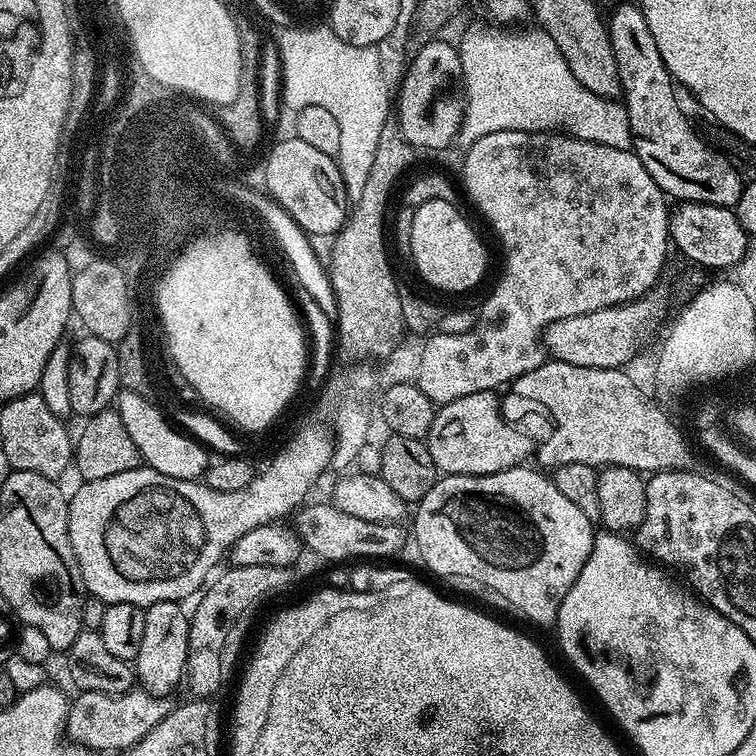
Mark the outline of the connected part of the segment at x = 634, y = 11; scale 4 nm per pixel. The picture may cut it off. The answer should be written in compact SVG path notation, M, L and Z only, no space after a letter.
M639 3L618 5L606 27L614 50L614 62L618 62L622 103L630 118L631 151L635 152L642 166L646 166L650 178L654 178L669 197L677 196L677 201L693 200L735 209L742 198L745 177L740 177L739 170L715 152L684 117L676 101L673 78L662 62L662 54L654 42L654 34L650 34L650 26L646 26Z

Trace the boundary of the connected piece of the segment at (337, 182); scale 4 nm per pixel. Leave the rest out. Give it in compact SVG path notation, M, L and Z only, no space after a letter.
M294 134L289 135L289 140L280 140L269 147L266 153L272 158L268 162L268 183L272 188L267 194L277 201L286 214L292 216L309 237L335 237L350 213L348 191L336 158L322 154L322 150L309 146Z

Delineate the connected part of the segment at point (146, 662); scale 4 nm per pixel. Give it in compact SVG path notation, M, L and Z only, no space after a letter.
M174 600L149 604L144 608L146 618L146 630L142 634L142 647L138 649L134 661L134 676L139 687L143 691L152 693L153 696L171 697L171 692L175 690L186 676L188 666L188 621L190 619L187 611L183 612L181 605Z

